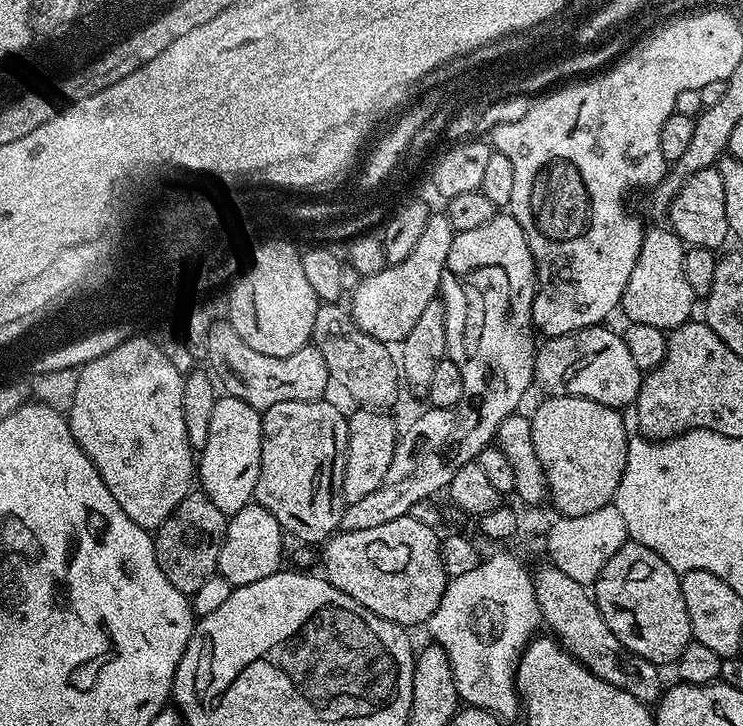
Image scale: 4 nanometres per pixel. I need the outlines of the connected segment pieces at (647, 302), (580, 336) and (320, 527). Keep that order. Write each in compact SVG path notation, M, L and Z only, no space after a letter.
M649 227L644 233L642 250L638 250L638 262L634 262L630 282L626 282L622 312L629 316L627 319L631 323L671 330L693 319L694 297L690 282L686 282L686 270L682 270L686 245L671 227L663 227Z
M608 326L583 328L565 336L545 339L536 349L537 385L545 388L548 396L577 396L602 402L617 410L635 405L642 372L627 349L623 335L611 332Z
M328 398L302 402L277 402L263 409L262 466L258 470L255 503L260 504L274 518L289 537L297 536L305 545L316 546L327 541L339 529L345 510L342 478L348 457L348 416Z

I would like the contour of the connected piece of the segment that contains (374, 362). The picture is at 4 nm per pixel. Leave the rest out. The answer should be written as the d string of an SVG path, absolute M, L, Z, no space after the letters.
M321 303L318 314L314 314L314 330L311 347L322 350L326 358L326 370L333 381L336 380L353 396L357 405L377 410L391 409L391 404L400 396L402 387L401 367L389 345L378 338L370 338L354 322L351 311L343 308L343 303Z

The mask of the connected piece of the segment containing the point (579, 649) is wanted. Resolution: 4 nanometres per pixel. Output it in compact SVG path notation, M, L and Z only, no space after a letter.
M551 562L545 563L545 568L535 569L532 581L543 627L560 641L569 654L585 664L595 676L610 682L610 686L618 686L618 690L626 690L626 694L634 694L634 698L643 704L652 706L659 701L662 695L661 669L638 654L624 651L614 630L606 626L606 618L602 618L602 610L598 610L595 595L590 591L589 585L574 582Z

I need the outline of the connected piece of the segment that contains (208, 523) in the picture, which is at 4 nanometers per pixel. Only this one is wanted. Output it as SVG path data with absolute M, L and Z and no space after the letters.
M192 490L175 510L155 529L156 557L162 574L170 578L170 586L180 592L193 594L207 579L217 575L218 554L222 550L226 517L203 491Z

